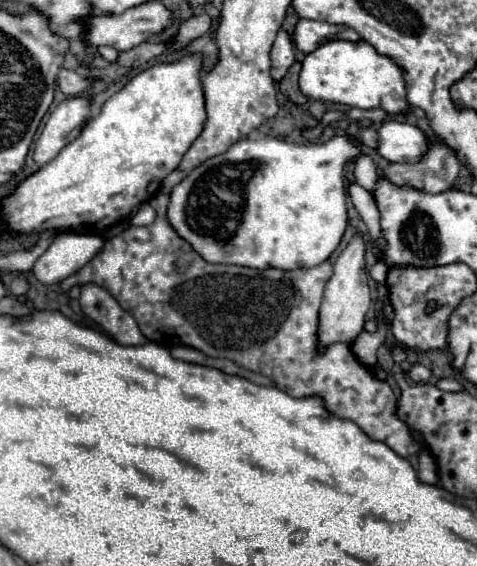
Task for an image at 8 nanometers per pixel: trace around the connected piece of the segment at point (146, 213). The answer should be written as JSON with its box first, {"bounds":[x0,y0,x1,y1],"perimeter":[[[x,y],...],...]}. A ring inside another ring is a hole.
{"bounds":[129,203,155,225],"perimeter":[[[143,203],[139,207],[139,211],[129,219],[131,225],[151,225],[153,221],[155,221],[155,211],[153,211],[153,207],[149,203]]]}

